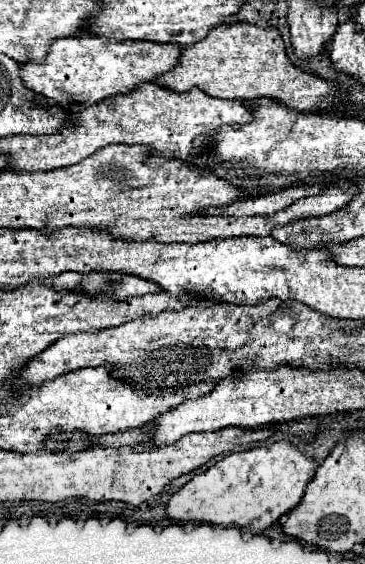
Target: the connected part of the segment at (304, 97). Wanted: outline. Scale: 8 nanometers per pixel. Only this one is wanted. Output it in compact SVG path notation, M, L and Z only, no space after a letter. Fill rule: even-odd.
M241 22L219 24L213 30L209 30L209 34L203 40L183 48L177 66L165 76L159 76L155 84L175 92L199 88L213 98L225 100L271 98L295 110L317 110L329 100L343 96L343 92L333 82L301 72L289 62L283 38L277 32L277 28L259 28Z

